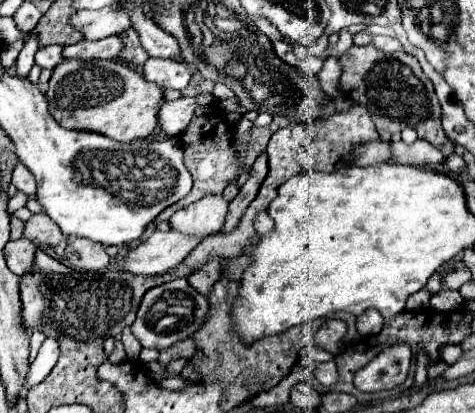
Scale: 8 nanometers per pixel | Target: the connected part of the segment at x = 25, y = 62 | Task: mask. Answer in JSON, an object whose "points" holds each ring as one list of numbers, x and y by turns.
{"points":[[32,33,28,37,28,43,24,45,24,49,20,51,20,55,16,59,16,73,20,77,28,77,28,73,30,73,30,69,34,65,34,53,36,53,38,47,40,47,38,45,38,33]]}

